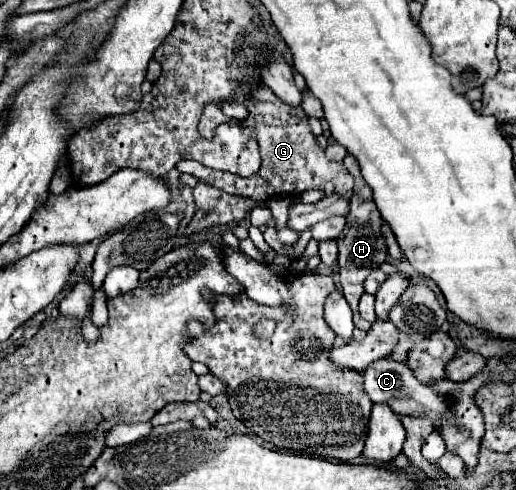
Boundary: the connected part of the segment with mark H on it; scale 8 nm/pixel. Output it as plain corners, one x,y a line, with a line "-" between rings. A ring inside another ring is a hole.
348,153
343,162
354,178
354,188
352,199
350,199
350,213
346,215
346,229
338,237
338,249
340,249
340,253
338,253
340,285
342,285
342,293
344,293
346,301
350,303
350,307
354,311
354,325
358,329
362,329
362,331
368,331
372,325
360,317
360,313
358,313
358,299
364,293
364,285
362,285
364,279
370,275
370,271
380,269
380,265
386,259
386,243
384,243
386,239
382,237
382,231
380,231
380,225
382,225
380,211
376,209
372,191
364,181
356,159

